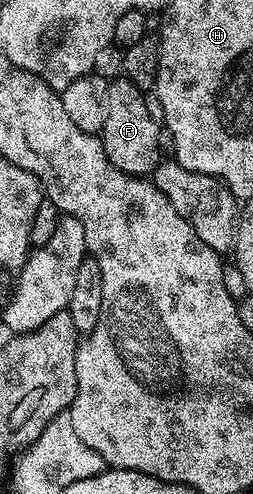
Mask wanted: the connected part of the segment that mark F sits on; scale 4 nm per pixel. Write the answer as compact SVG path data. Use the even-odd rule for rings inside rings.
M118 77L119 79L111 79L107 85L105 93L105 125L101 132L103 141L103 152L107 155L110 163L121 173L126 175L134 175L136 177L147 177L154 172L155 168L161 162L159 156L159 131L161 135L161 123L158 118L151 116L151 111L147 108L148 96L141 89L137 89L137 85L133 85L133 81L129 81L126 77Z

